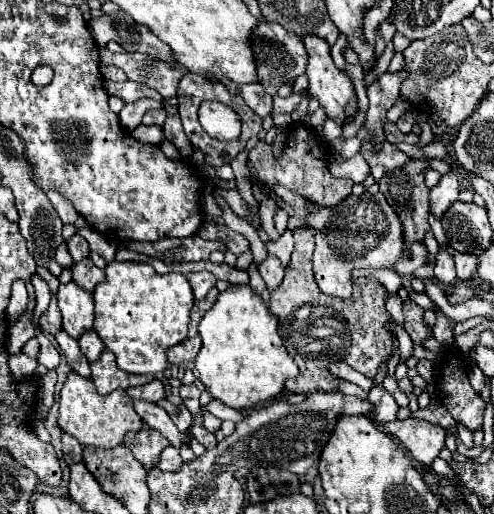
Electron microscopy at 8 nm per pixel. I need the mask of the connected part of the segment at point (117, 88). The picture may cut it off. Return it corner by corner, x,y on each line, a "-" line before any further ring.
105,79
104,89
106,89
108,95
118,95
126,101
136,101
140,97
152,97
152,99
158,97
158,93
154,89
150,89
146,85
136,85
131,81
116,83

